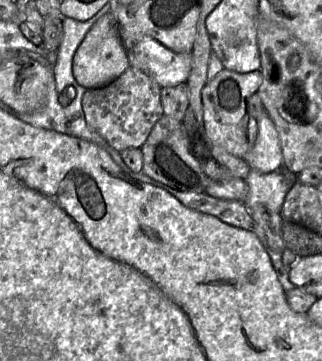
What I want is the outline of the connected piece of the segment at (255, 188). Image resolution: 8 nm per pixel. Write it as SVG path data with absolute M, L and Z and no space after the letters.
M251 169L245 182L248 194L244 204L248 209L262 205L274 213L280 213L287 193L298 180L297 175L282 170L262 173Z

